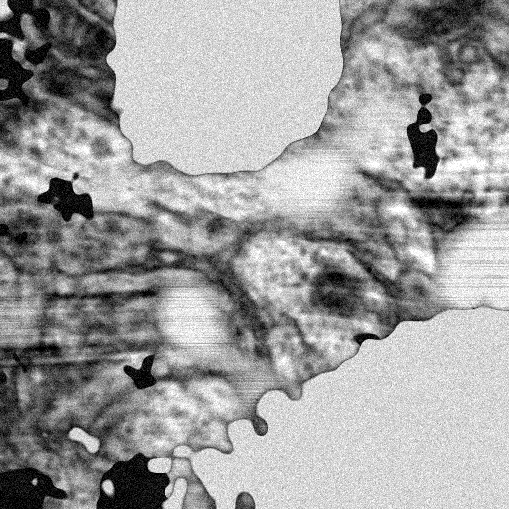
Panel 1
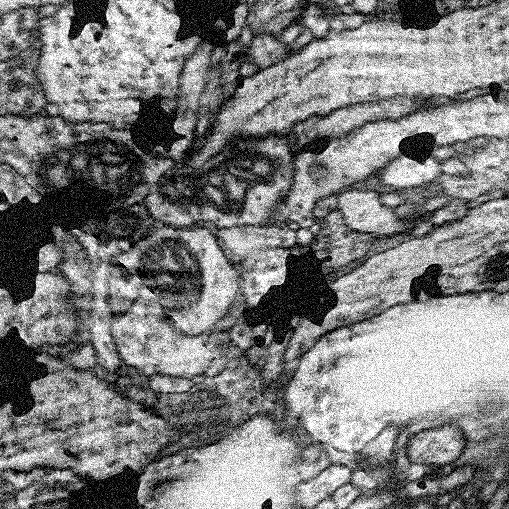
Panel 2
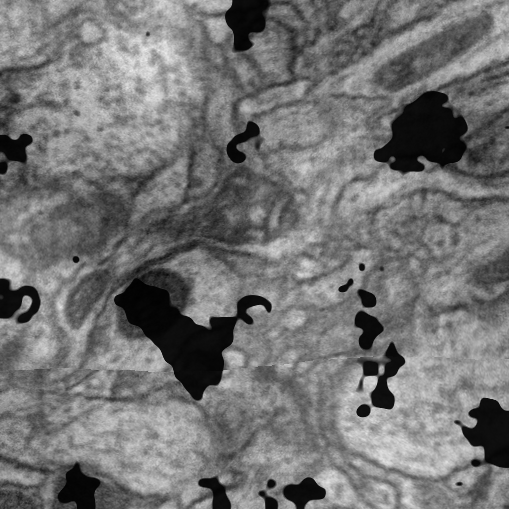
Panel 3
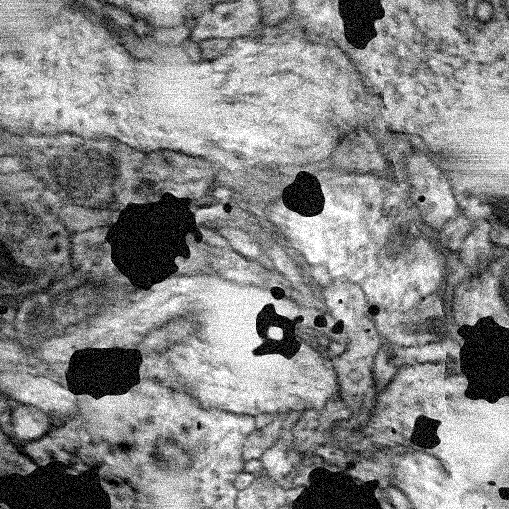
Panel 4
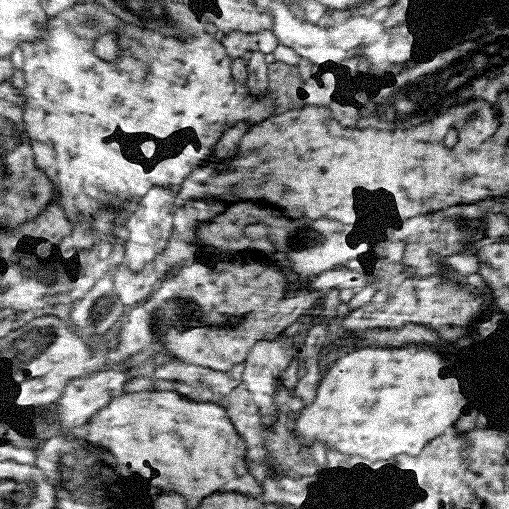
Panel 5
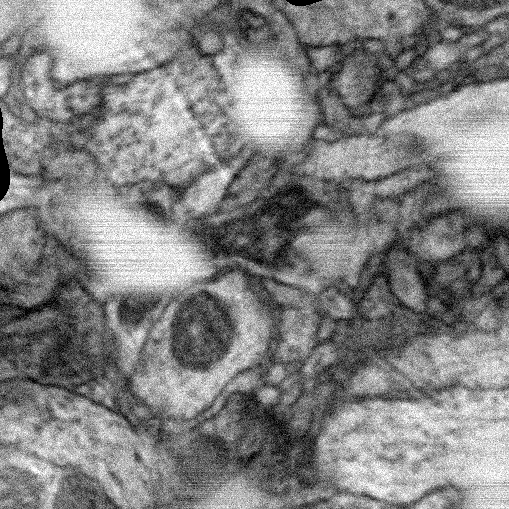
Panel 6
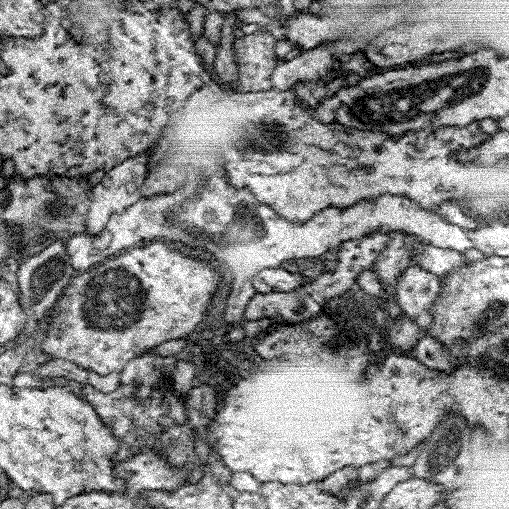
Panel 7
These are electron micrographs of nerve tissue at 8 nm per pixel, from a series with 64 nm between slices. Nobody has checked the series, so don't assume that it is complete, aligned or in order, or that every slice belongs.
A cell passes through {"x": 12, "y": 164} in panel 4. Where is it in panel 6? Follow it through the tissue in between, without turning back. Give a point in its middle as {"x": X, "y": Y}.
{"x": 501, "y": 222}

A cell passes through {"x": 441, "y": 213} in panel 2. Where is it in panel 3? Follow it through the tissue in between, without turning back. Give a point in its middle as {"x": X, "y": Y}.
{"x": 438, "y": 236}

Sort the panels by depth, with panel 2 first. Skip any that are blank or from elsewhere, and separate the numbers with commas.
2, 6, 3, 7, 5, 1, 4

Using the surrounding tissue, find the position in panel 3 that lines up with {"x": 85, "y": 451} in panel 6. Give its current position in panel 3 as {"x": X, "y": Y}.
{"x": 83, "y": 449}

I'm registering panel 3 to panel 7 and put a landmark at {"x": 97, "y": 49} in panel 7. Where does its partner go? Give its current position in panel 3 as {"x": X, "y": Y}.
{"x": 101, "y": 67}

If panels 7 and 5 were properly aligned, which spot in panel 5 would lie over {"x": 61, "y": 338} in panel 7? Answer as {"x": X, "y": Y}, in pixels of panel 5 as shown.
{"x": 177, "y": 347}

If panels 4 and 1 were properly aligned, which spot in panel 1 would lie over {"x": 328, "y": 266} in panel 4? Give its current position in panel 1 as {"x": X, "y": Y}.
{"x": 268, "y": 301}

